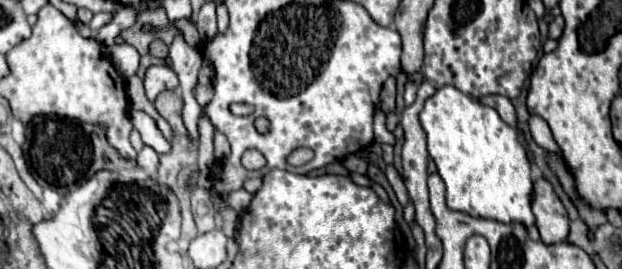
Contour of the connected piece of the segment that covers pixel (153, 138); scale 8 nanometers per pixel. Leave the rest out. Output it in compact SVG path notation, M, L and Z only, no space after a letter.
M132 110L130 112L130 120L134 124L134 128L142 134L142 142L152 146L158 154L166 154L170 150L168 140L162 136L162 132L156 126L156 120L150 118L148 114L140 112L140 110Z

